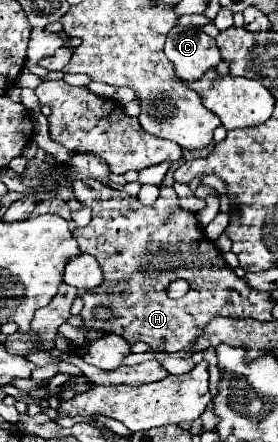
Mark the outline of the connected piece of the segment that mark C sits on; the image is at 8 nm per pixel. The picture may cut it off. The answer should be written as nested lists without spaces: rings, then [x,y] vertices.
[[[173,27],[167,35],[165,55],[183,81],[199,79],[221,61],[215,39],[205,35],[201,27]]]

